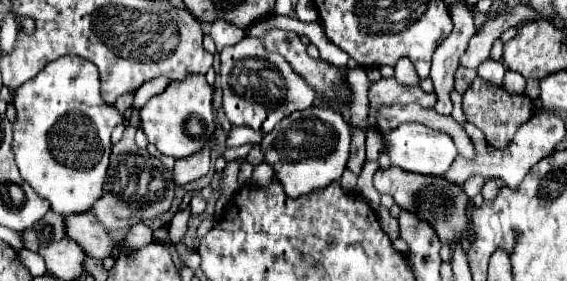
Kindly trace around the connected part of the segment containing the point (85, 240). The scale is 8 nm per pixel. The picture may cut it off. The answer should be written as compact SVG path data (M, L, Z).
M93 212L67 216L67 232L69 238L79 242L79 246L83 246L85 252L97 260L103 260L107 256L117 258L119 254L131 256L135 252L135 248L127 246L125 242L113 240Z

